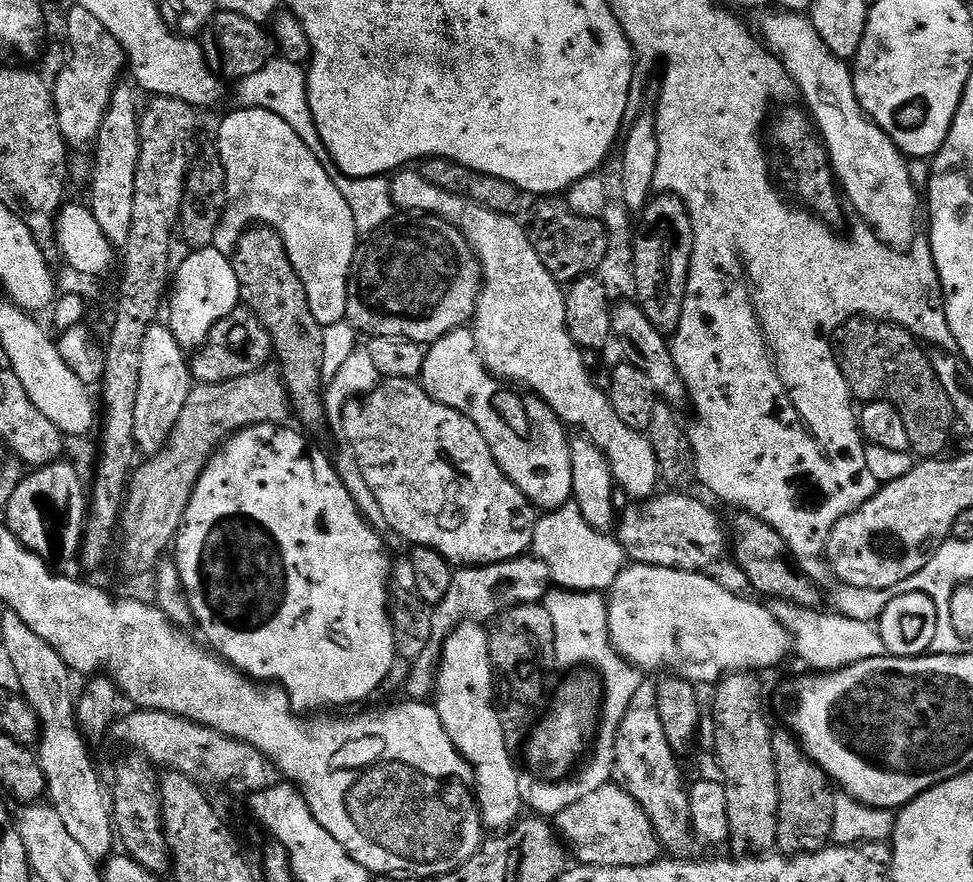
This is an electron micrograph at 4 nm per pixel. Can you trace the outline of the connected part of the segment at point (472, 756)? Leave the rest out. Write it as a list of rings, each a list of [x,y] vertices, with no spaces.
[[[469,622],[467,624],[460,624],[456,629],[450,633],[448,637],[444,639],[444,643],[440,650],[440,667],[436,669],[436,687],[434,689],[434,707],[438,715],[440,715],[440,721],[442,726],[446,730],[446,734],[450,734],[450,742],[454,742],[454,746],[462,754],[462,758],[466,758],[466,762],[476,772],[476,799],[480,802],[480,813],[484,819],[485,829],[492,830],[492,828],[500,828],[499,830],[508,830],[513,827],[521,819],[522,813],[520,813],[520,804],[522,808],[522,788],[520,792],[520,772],[516,769],[516,764],[512,761],[514,756],[513,749],[508,747],[506,742],[506,734],[504,733],[504,727],[500,721],[501,709],[498,707],[498,676],[494,671],[494,665],[492,662],[492,641],[490,639],[490,632],[483,623]]]

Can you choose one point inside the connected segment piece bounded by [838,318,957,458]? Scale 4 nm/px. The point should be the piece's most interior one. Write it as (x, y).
(883, 364)

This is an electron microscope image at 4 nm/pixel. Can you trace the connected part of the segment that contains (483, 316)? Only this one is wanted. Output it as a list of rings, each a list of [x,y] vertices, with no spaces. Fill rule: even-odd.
[[[400,170],[391,177],[392,201],[397,209],[411,210],[416,214],[441,216],[450,222],[464,236],[468,247],[480,262],[484,272],[484,289],[480,292],[480,302],[474,317],[474,335],[480,347],[480,357],[493,376],[504,382],[511,382],[529,393],[545,400],[554,410],[557,418],[569,429],[581,428],[583,435],[602,450],[608,459],[612,478],[616,481],[619,491],[629,501],[647,502],[657,495],[656,484],[661,483],[658,470],[658,458],[654,454],[654,446],[645,433],[626,426],[614,414],[614,406],[608,400],[607,391],[598,386],[590,378],[584,365],[584,352],[572,340],[566,326],[566,295],[561,281],[552,277],[550,270],[542,266],[542,258],[538,258],[538,250],[528,237],[527,227],[517,217],[498,214],[494,210],[486,210],[486,206],[478,206],[458,194],[450,194],[446,190],[438,190],[438,186],[426,182],[424,175],[418,170]]]

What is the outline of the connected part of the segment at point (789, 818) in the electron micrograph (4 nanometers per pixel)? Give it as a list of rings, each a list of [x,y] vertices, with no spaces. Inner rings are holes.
[[[776,730],[772,734],[780,791],[780,825],[776,843],[783,855],[803,856],[805,852],[820,852],[829,847],[838,792],[833,780],[806,755],[804,745],[795,735],[791,731],[783,731]]]

